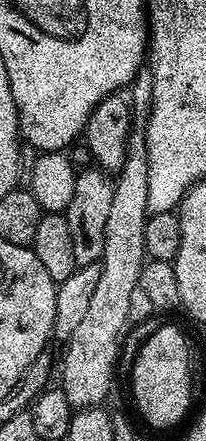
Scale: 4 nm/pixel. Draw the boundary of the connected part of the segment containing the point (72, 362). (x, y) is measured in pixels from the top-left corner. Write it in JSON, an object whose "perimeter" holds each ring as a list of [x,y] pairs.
{"perimeter":[[[141,131],[129,134],[127,159],[119,176],[113,181],[111,208],[107,214],[107,235],[100,259],[99,284],[87,303],[87,312],[79,327],[64,342],[65,358],[59,361],[59,388],[67,395],[67,403],[75,407],[97,407],[113,385],[113,368],[117,365],[117,352],[121,349],[121,336],[129,325],[128,296],[137,287],[137,276],[145,266],[143,231],[147,207],[147,147]]]}

